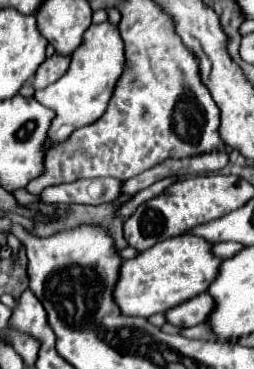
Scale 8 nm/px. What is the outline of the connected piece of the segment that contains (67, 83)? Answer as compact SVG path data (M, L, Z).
M111 22L91 24L89 30L85 32L81 46L73 52L71 58L73 60L71 60L69 70L57 82L47 86L45 90L35 92L37 102L55 110L55 118L51 122L51 128L49 128L49 134L45 140L45 150L67 140L73 130L95 122L105 112L107 102L113 94L115 82L121 76L123 60L125 60L123 58L123 40L119 36L119 28Z

